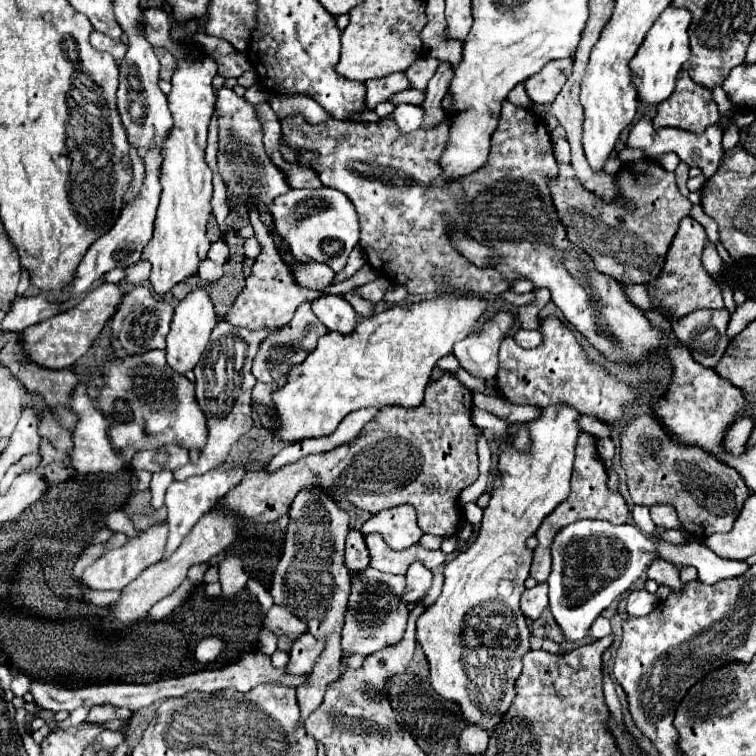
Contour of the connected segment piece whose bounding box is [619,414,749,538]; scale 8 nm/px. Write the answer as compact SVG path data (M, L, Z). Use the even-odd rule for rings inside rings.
M649 414L631 416L621 426L621 466L627 474L629 494L635 504L671 504L675 506L681 524L693 536L705 538L715 532L729 532L737 520L743 502L749 496L739 474L717 462L701 448L675 444L659 422Z

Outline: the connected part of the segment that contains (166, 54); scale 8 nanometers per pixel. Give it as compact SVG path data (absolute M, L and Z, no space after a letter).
M155 48L155 54L157 54L159 62L161 62L161 78L169 82L171 76L173 76L173 72L175 72L177 60L175 60L175 56L173 56L169 50L165 50L165 48Z

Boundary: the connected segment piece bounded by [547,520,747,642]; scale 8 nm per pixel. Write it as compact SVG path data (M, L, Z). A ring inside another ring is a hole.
M577 520L575 524L569 524L567 528L563 528L553 542L553 570L549 574L549 610L555 618L555 622L559 624L563 636L567 642L579 642L587 636L593 620L605 610L609 608L609 604L621 596L623 592L627 592L631 588L631 584L639 578L639 574L643 570L647 570L647 566L655 560L655 556L663 558L663 560L671 560L675 564L691 564L697 568L697 576L699 582L703 584L715 584L719 580L729 580L729 578L739 578L743 576L743 572L747 572L747 562L743 560L727 560L717 556L715 552L711 552L707 546L703 544L685 544L685 546L673 546L669 542L663 542L659 538L651 538L639 532L637 526L633 524L609 524L603 520Z

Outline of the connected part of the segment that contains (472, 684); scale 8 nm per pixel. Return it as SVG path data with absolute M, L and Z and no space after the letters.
M567 404L541 408L539 418L527 422L531 440L527 450L517 450L513 446L517 426L511 424L507 428L507 434L499 448L499 472L503 484L489 492L491 500L489 506L483 510L481 530L475 542L467 550L459 552L451 562L447 562L445 584L437 602L431 604L417 620L417 642L421 644L429 662L429 680L433 690L441 698L459 706L459 714L463 716L467 726L477 724L489 734L495 732L497 724L503 720L515 698L515 680L521 672L521 656L529 652L529 628L523 612L519 610L519 598L525 590L523 582L529 576L529 566L533 558L533 552L527 548L525 542L531 534L537 532L539 524L569 496L575 446L581 432L579 418L581 414Z

